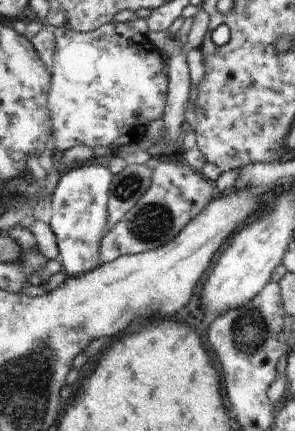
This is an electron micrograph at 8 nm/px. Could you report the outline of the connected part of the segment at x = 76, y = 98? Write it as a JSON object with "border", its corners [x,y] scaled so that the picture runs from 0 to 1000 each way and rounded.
{"border":[[[393,49],[315,72],[264,74],[210,63],[166,63],[166,72],[186,84],[186,118],[159,244],[190,357],[207,360],[264,336],[366,339],[390,348],[475,329],[505,288],[553,271],[573,197],[566,144],[515,95],[492,79],[475,81],[434,63],[431,53]]]}

